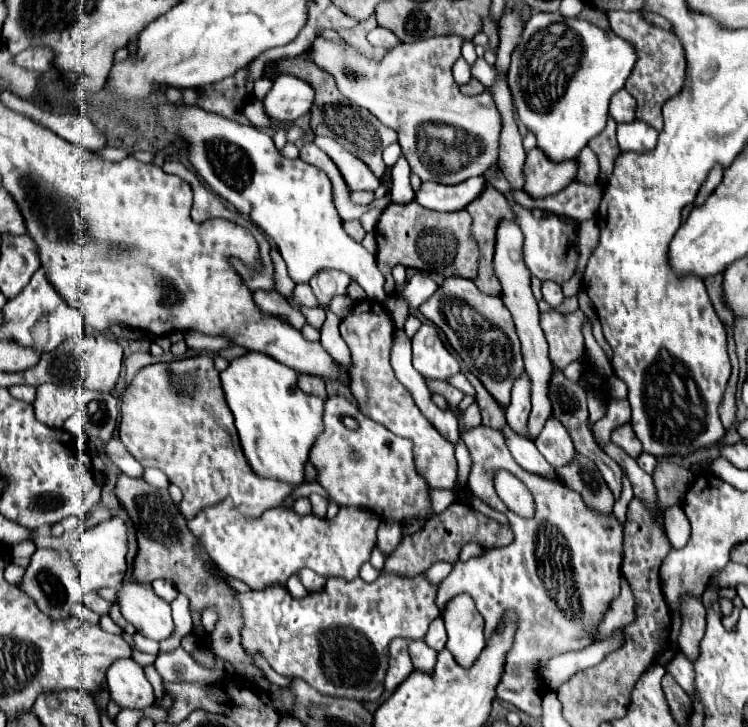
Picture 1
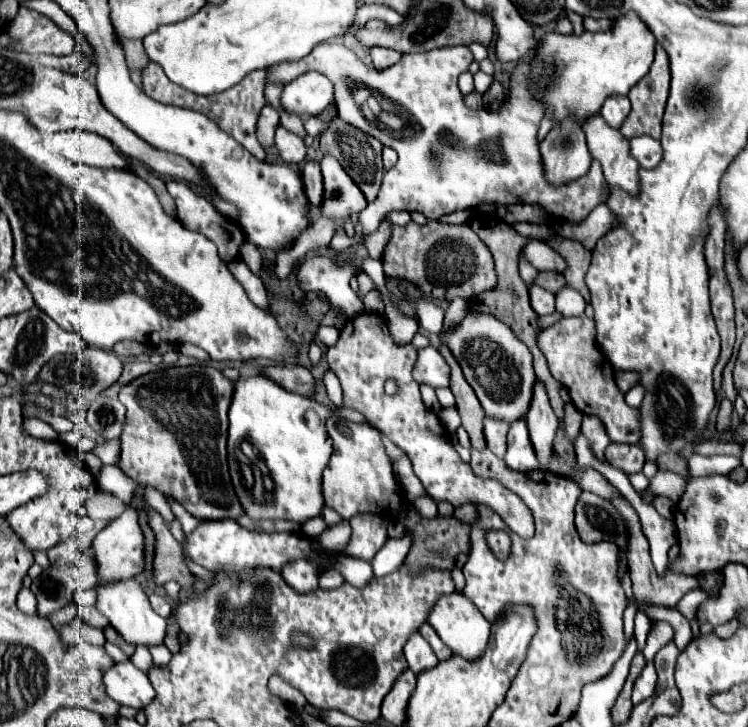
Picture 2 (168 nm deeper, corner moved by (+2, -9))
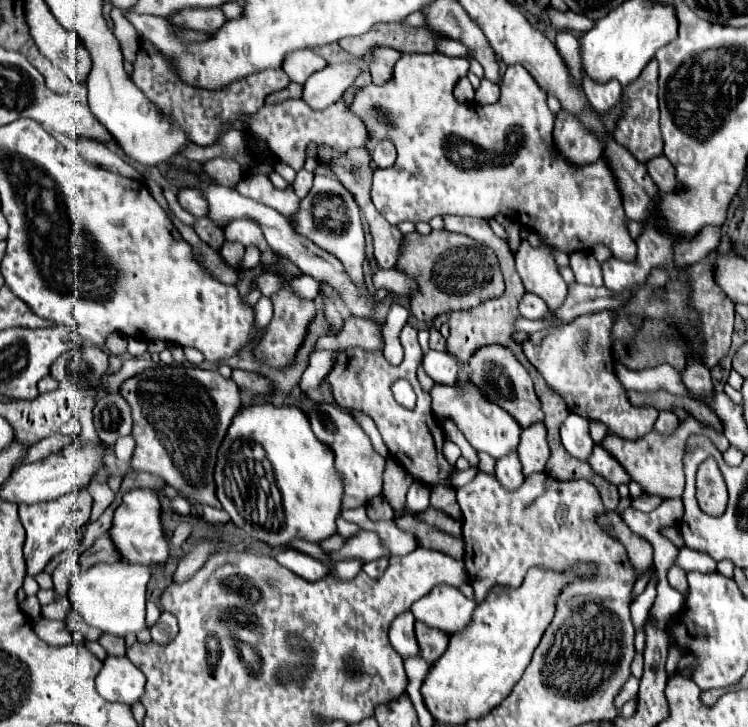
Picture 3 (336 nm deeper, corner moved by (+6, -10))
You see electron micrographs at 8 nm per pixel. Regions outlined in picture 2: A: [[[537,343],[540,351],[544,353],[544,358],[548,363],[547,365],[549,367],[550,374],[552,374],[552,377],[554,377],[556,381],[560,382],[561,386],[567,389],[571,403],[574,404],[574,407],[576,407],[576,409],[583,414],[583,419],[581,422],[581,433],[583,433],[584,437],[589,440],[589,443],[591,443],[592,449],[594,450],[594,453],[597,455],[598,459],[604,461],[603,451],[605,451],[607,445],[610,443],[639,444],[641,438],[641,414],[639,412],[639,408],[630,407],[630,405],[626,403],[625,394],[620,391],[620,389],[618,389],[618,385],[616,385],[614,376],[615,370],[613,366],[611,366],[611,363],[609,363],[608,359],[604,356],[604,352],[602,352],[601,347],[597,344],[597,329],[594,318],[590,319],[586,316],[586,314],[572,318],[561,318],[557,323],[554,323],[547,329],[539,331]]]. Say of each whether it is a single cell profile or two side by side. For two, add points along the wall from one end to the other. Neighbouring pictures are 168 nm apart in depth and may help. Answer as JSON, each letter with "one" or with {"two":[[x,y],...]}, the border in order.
{"A":{"two":[[583,416],[595,416],[602,424],[611,442]]}}

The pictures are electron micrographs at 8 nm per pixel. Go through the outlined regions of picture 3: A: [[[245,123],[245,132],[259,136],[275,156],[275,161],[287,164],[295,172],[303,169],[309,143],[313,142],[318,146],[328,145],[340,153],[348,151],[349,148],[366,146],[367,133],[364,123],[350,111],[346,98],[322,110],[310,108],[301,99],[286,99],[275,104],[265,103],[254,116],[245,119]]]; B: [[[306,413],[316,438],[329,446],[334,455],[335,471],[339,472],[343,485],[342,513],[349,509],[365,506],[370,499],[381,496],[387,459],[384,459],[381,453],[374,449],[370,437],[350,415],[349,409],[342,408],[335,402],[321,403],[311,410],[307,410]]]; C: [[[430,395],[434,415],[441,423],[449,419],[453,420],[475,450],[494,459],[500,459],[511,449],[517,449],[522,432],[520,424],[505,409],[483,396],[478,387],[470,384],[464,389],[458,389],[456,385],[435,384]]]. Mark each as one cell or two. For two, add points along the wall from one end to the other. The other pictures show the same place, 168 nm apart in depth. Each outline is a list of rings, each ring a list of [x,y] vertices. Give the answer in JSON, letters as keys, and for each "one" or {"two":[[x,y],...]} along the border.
{"A":"one","B":"one","C":"one"}

